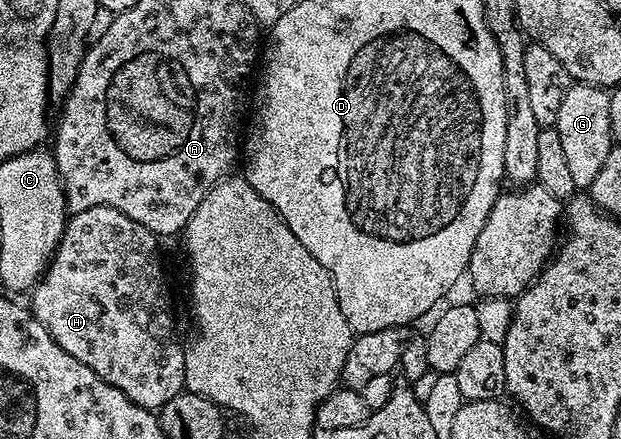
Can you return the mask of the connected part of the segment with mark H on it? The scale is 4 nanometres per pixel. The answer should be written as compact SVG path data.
M93 207L73 212L66 220L62 239L58 243L57 249L54 250L54 256L50 258L41 279L34 284L28 295L30 310L48 329L48 333L54 338L56 345L60 345L60 349L64 349L64 353L76 357L76 361L80 361L80 365L88 365L88 369L92 369L92 373L96 373L96 377L100 377L108 385L120 389L120 393L124 393L124 397L128 397L136 405L146 407L153 412L157 412L158 408L163 407L168 401L172 401L172 397L181 393L186 385L186 352L183 344L178 344L178 339L174 336L174 315L170 312L170 291L166 288L166 271L162 268L162 255L158 252L158 243L160 243L159 236L151 233L144 225L132 221L132 217L120 213L120 209Z

